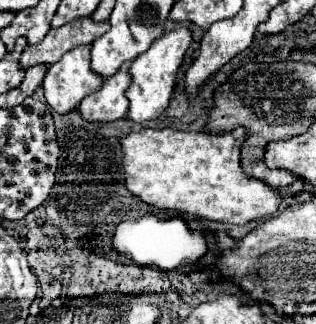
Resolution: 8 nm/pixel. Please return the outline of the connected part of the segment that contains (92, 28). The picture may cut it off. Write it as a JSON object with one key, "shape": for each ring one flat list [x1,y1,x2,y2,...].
{"shape":[[90,17,76,19,68,25,62,25,58,29,50,29,48,35,32,47,26,47,20,57,20,67,30,69,34,65,52,65,60,61,60,57,68,51,72,51,78,45,90,45,94,39,102,37,110,29,108,21,96,23]]}

